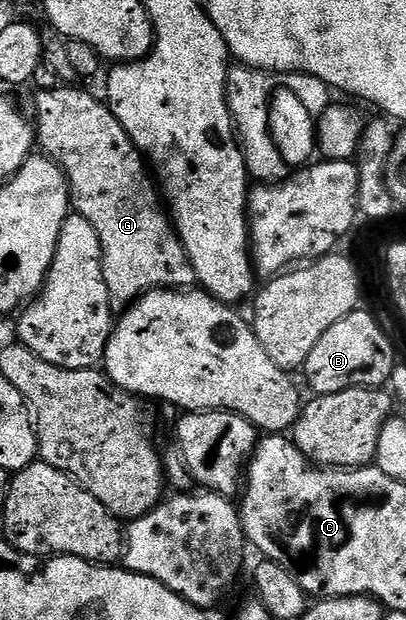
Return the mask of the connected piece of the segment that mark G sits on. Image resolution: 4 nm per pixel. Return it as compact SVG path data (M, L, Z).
M60 86L51 92L36 91L34 95L35 116L33 115L33 127L38 147L41 149L42 155L50 158L60 168L63 175L66 176L71 198L71 208L74 209L78 216L85 218L85 222L89 222L89 226L93 226L93 230L97 230L97 238L101 242L101 250L103 251L105 286L111 295L112 309L126 310L140 296L146 296L148 292L156 290L194 289L197 281L193 266L189 262L189 254L185 250L183 243L179 240L179 236L175 233L175 225L171 223L171 217L165 207L164 201L161 199L160 193L157 191L157 184L153 179L152 173L149 171L148 161L145 159L143 153L140 152L139 147L129 138L129 134L125 134L121 122L117 122L117 118L111 113L110 107L100 97L99 101L97 97L90 96L87 92L82 92L79 86Z

